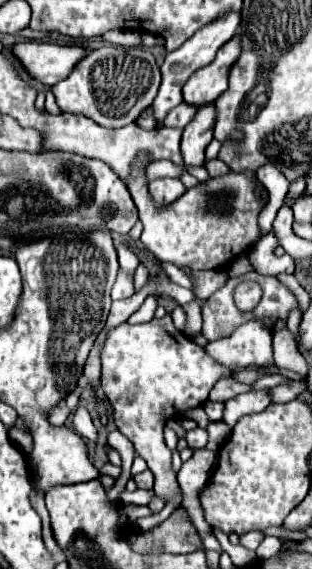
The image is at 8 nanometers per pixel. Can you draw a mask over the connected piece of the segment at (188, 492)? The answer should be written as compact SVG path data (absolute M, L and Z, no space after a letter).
M210 449L194 451L194 455L182 463L178 471L178 483L184 493L184 507L193 521L204 545L204 549L223 553L220 543L212 533L212 527L204 519L198 489L206 485L212 469L216 467L216 453Z

